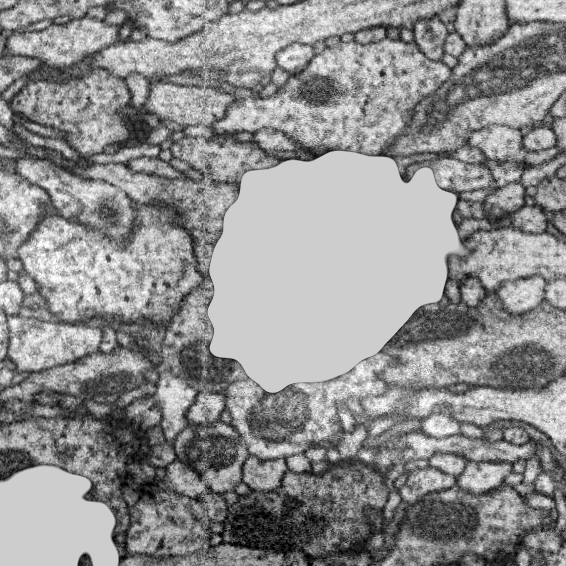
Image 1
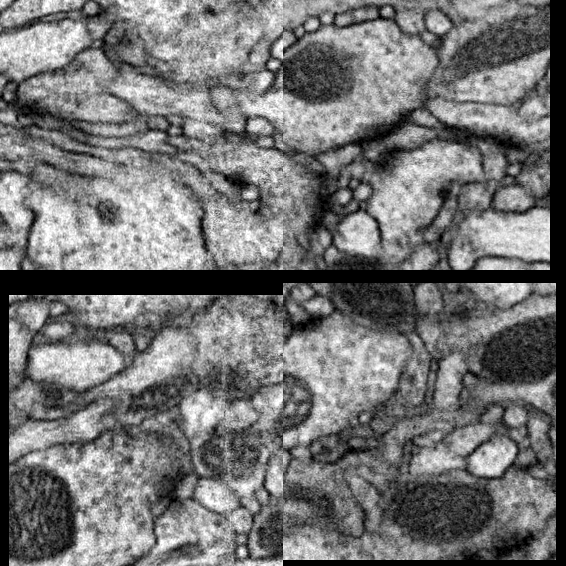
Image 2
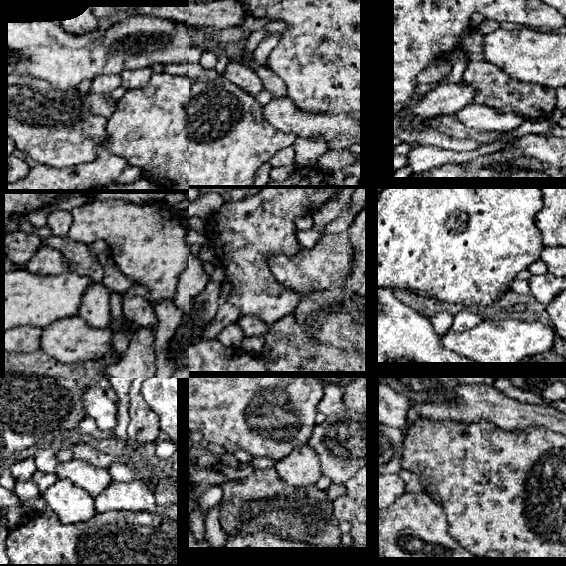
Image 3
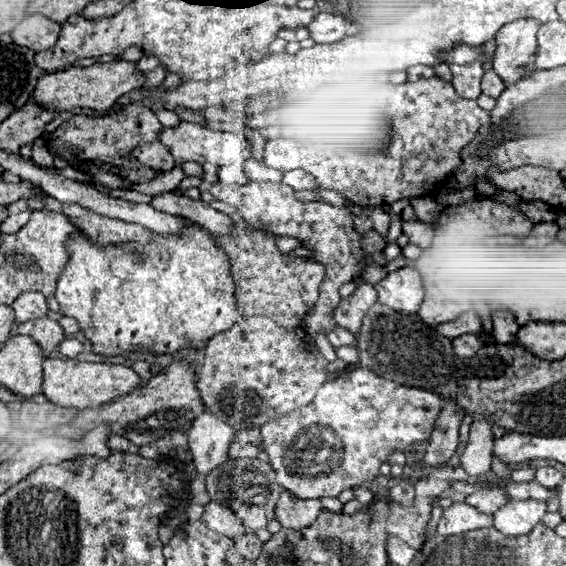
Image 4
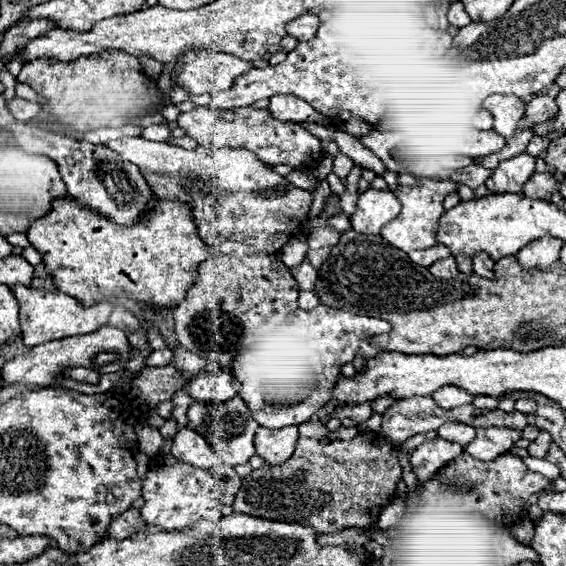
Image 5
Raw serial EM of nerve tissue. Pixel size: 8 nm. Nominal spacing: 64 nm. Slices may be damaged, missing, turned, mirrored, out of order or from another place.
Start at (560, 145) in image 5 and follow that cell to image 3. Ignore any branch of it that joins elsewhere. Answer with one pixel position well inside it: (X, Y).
(19, 247)

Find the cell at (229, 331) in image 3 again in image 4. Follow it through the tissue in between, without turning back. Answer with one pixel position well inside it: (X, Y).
(349, 355)

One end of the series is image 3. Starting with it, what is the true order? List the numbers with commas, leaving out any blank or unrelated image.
3, 2, 4, 1, 5

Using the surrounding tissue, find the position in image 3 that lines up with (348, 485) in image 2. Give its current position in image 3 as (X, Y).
(218, 502)

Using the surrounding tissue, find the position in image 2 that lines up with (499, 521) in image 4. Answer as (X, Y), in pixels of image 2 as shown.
(469, 466)

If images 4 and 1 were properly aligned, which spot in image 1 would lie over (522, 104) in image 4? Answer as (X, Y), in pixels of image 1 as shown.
(487, 62)

